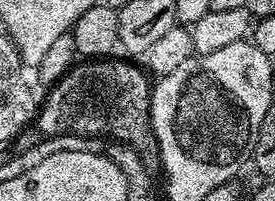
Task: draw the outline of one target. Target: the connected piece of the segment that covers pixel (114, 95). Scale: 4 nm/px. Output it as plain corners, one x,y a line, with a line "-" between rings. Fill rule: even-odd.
87,58
82,62
76,63
72,66
65,75
55,84
50,85
46,89
47,97
42,97
41,103
37,108
37,115
33,121
33,128
36,128
40,133
40,137
46,138
48,136
77,136
80,138
86,138
86,136
107,136
108,141
118,142
121,144
127,144
133,149
137,155
141,158
141,162
148,168
148,170
155,170
160,167
161,161
159,158
159,143
155,137
155,131
153,130
153,122
151,121
151,90
153,87
152,81
149,79
148,73
144,71
138,63
130,64
127,60
115,60
116,58

